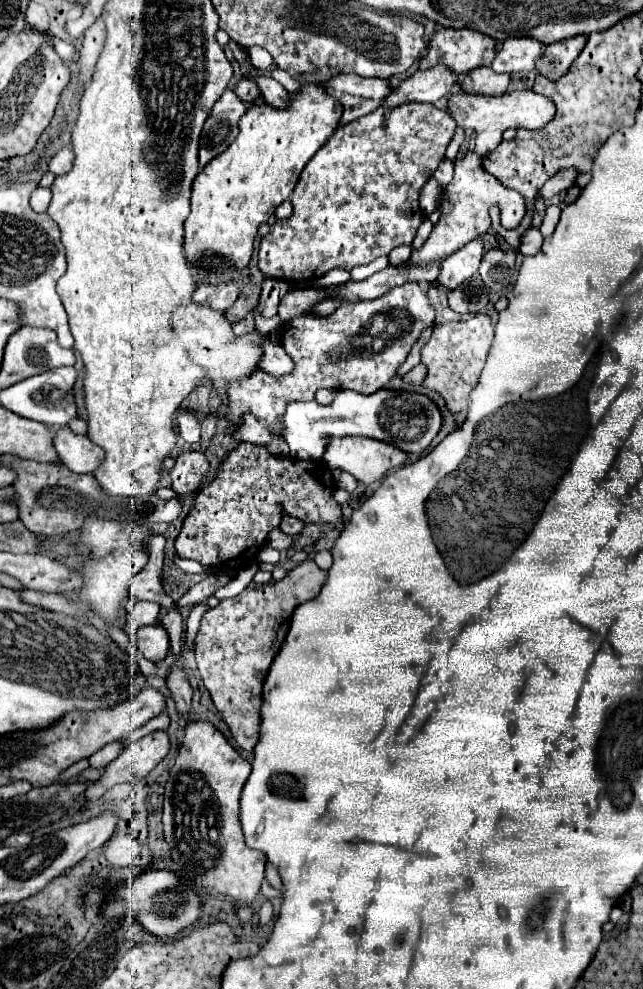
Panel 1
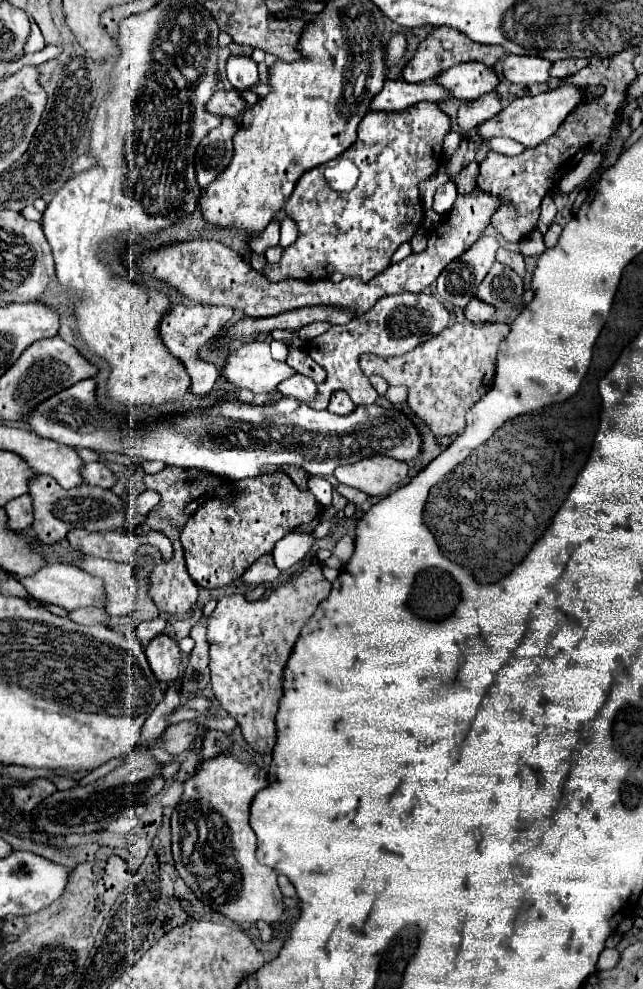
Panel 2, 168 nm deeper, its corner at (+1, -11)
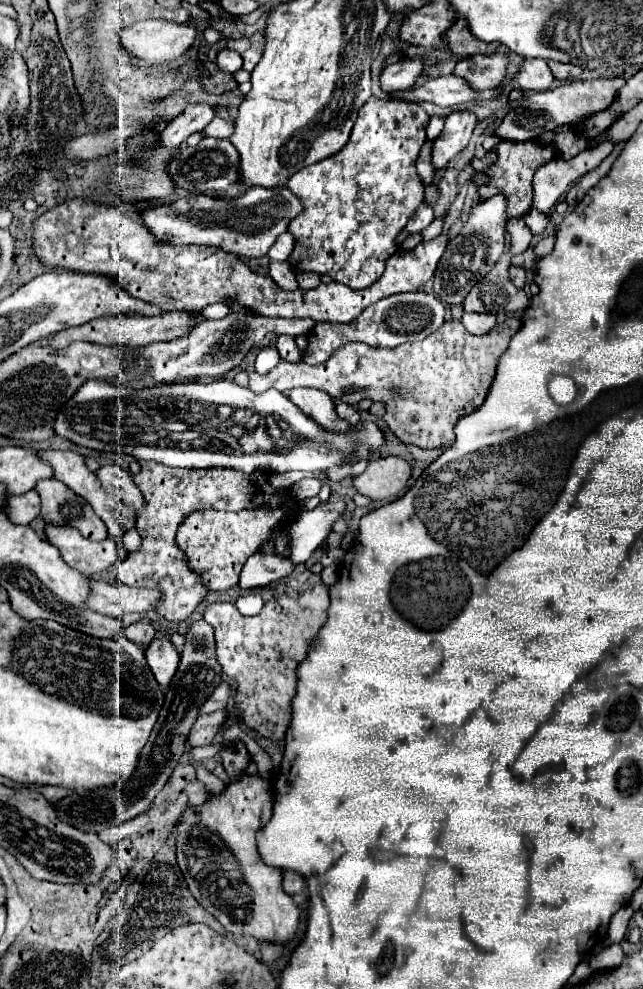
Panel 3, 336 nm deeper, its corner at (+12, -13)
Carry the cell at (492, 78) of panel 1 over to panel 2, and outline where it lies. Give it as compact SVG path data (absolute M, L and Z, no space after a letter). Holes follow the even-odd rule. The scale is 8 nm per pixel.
M491 91L487 95L481 95L475 101L463 103L457 113L457 123L463 133L469 133L479 123L485 123L487 119L495 117L499 111L501 111L501 99L495 91Z

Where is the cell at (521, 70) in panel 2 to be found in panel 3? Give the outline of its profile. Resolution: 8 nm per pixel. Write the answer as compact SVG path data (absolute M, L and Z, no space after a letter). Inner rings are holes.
M524 59L518 67L516 81L522 89L546 91L554 83L554 77L544 59Z

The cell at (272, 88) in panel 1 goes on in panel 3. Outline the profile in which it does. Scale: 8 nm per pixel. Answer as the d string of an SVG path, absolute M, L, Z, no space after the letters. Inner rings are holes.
M222 49L218 53L218 69L226 71L226 73L236 73L242 69L242 57L236 51Z

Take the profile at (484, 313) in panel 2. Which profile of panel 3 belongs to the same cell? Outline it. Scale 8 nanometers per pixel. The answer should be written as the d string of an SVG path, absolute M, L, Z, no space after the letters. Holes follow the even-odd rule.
M464 313L462 315L462 325L466 327L468 333L472 335L484 335L496 325L496 315L492 313Z

